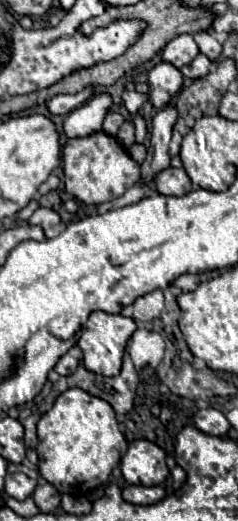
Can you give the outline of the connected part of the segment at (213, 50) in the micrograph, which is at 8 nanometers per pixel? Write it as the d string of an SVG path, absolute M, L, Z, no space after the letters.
M197 32L197 34L193 34L193 38L195 38L199 50L201 50L211 62L215 62L215 60L219 58L219 54L221 54L221 44L219 44L209 32Z

